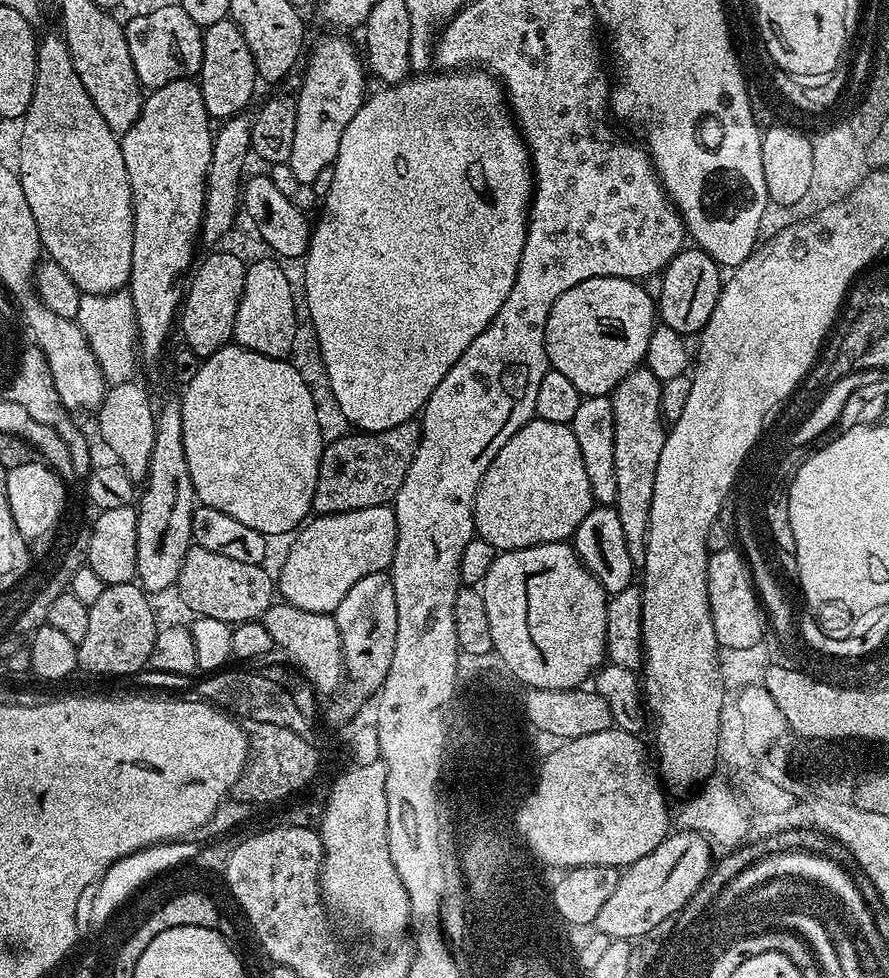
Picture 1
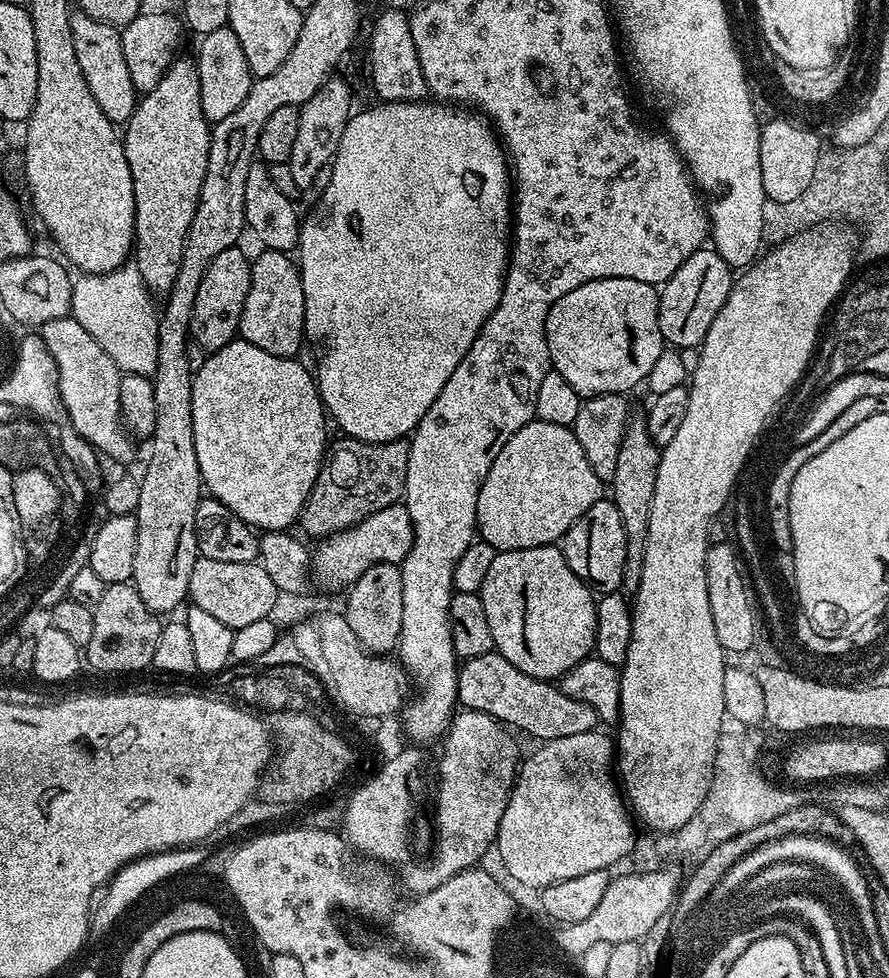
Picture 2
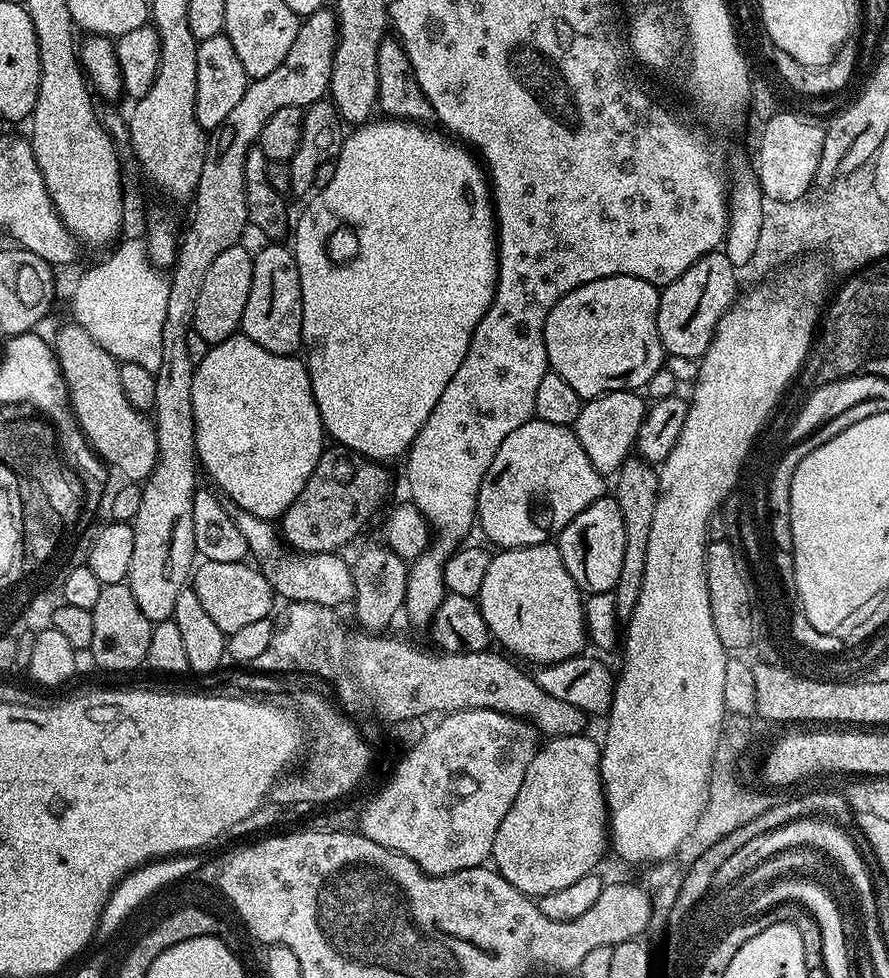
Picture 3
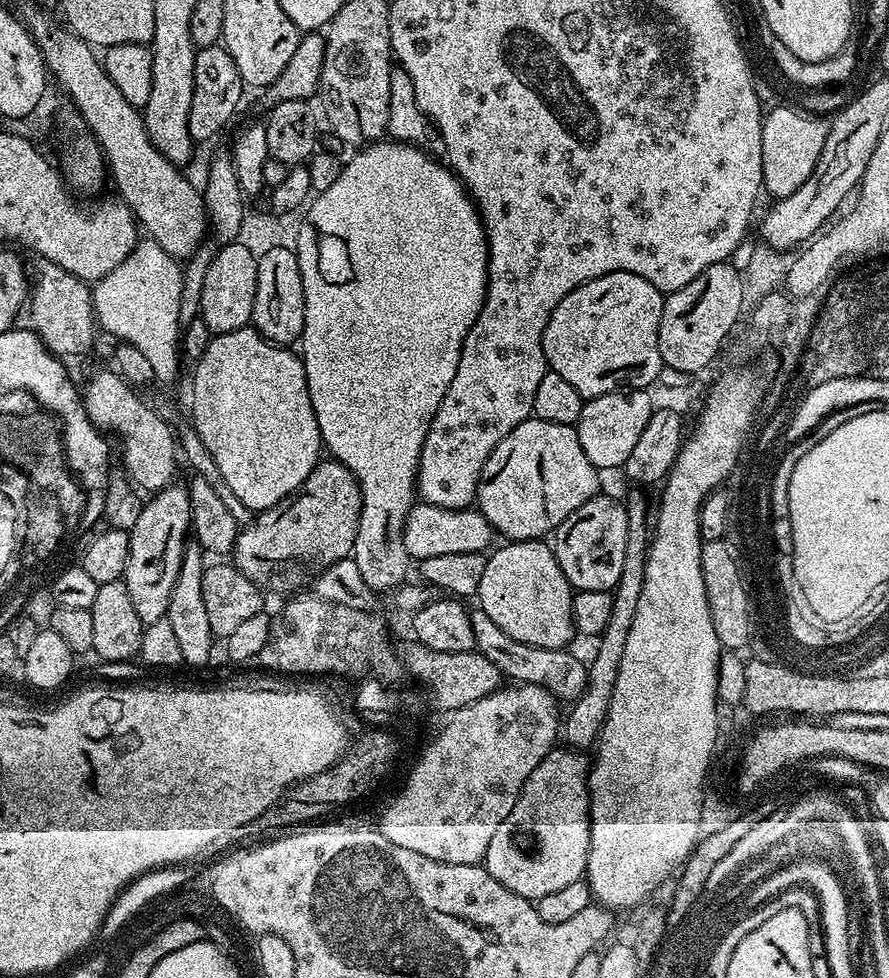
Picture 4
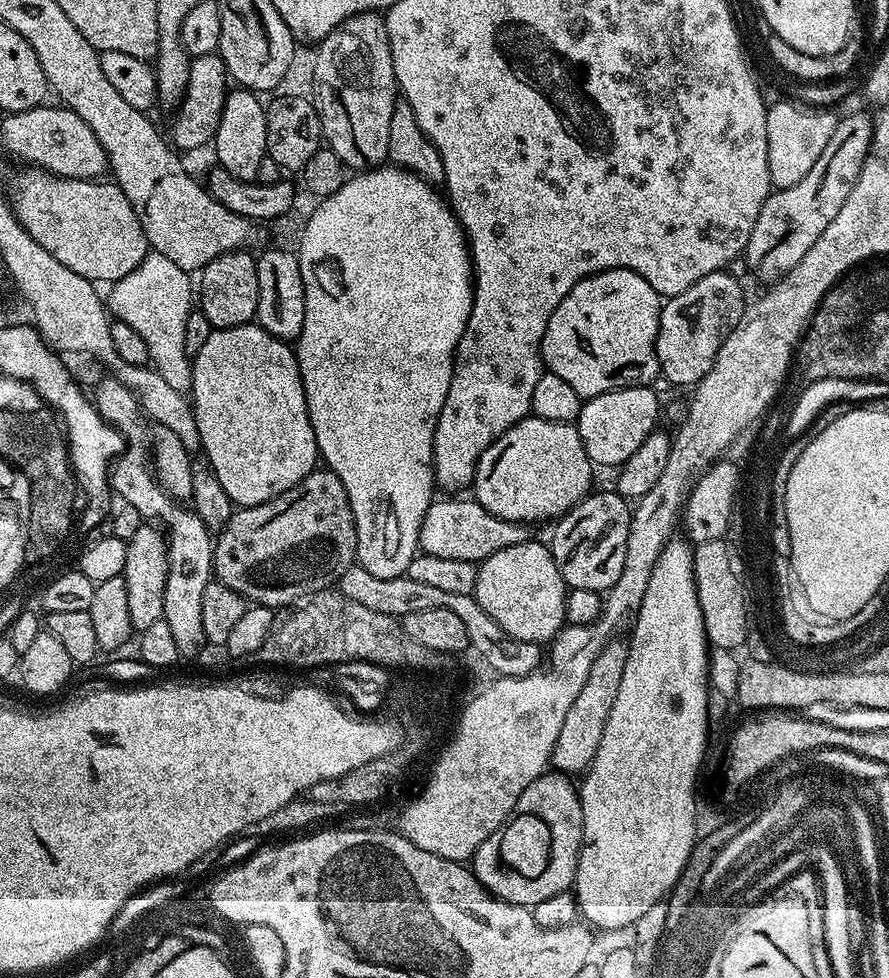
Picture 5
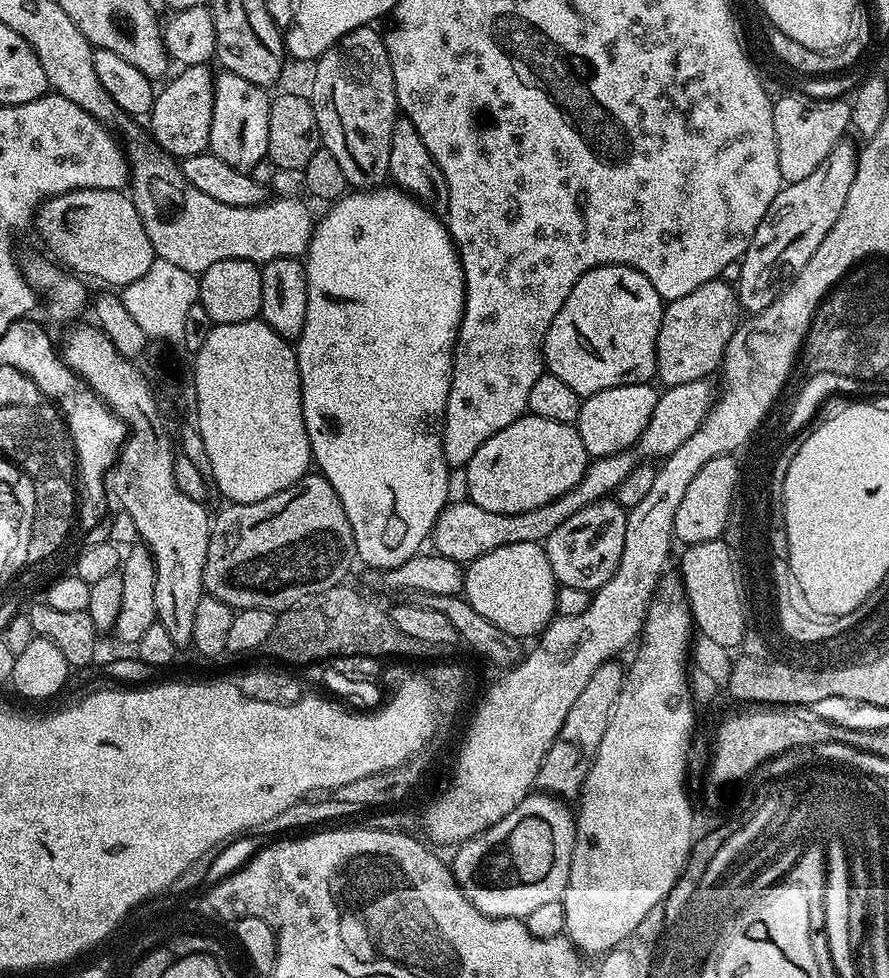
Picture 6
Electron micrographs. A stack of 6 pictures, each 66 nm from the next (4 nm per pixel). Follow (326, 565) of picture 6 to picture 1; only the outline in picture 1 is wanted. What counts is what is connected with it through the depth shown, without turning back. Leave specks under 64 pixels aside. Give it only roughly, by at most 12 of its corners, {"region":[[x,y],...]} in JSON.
{"region":[[420,424],[341,434],[324,449],[317,513],[391,505]]}

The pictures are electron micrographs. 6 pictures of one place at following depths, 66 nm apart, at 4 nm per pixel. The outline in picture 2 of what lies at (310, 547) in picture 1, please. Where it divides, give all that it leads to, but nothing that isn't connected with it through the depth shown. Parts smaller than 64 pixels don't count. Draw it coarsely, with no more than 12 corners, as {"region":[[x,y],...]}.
{"region":[[403,503],[323,537],[311,579],[347,589],[370,566],[403,564]]}

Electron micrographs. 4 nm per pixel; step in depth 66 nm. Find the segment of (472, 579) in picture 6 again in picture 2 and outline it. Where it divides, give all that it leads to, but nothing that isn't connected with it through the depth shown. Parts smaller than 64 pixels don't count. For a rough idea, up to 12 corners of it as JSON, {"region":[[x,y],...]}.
{"region":[[559,547],[496,552],[495,651],[556,682],[593,655],[597,597]]}

